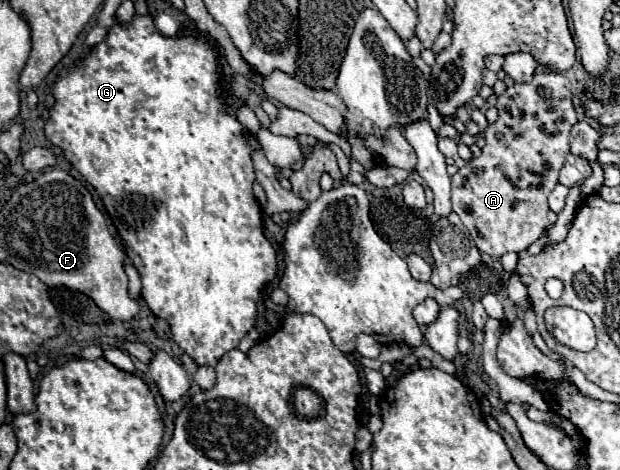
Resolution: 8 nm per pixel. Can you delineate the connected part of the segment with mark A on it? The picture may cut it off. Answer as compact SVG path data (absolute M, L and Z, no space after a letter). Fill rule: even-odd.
M541 72L541 74L535 74L535 76L533 76L533 82L529 82L529 84L513 84L513 86L509 86L509 88L499 96L499 100L497 100L497 104L495 104L495 108L499 110L499 118L497 118L493 124L489 124L489 128L487 128L487 132L485 132L485 146L483 146L483 150L481 150L481 156L475 158L475 160L471 160L465 168L461 168L455 176L451 176L451 188L453 188L453 190L451 190L451 202L453 202L453 212L461 218L463 226L469 230L469 234L471 234L471 238L475 240L477 248L479 248L481 252L493 256L493 258L501 258L501 256L507 254L507 252L523 252L523 250L527 250L533 242L539 240L539 236L543 234L543 228L547 228L547 224L549 224L549 220L547 220L547 210L549 210L549 206L547 206L547 196L549 196L549 192L551 192L551 190L555 188L555 184L557 184L559 168L563 166L565 154L569 152L569 130L571 130L571 126L577 122L577 114L575 114L573 104L571 104L571 92L569 92L567 86L571 86L569 80L567 80L563 74L557 74L557 72Z

